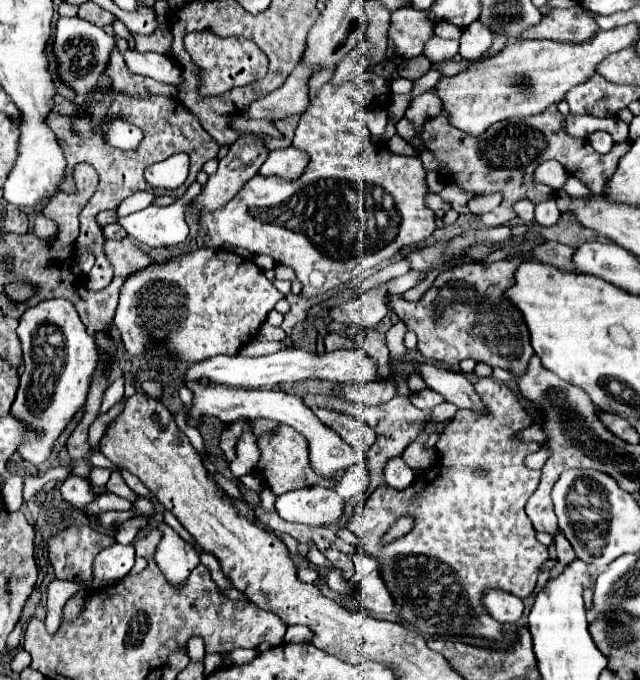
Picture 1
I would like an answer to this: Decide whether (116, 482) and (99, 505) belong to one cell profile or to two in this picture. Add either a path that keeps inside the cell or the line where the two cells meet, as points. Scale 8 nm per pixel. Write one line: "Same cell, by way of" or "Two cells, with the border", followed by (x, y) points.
Two cells, with the border (108, 491), (110, 491), (110, 493), (115, 493), (116, 495), (123, 497), (124, 499), (127, 499), (128, 501), (130, 501), (130, 503), (133, 504)

